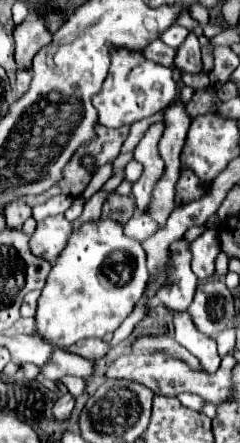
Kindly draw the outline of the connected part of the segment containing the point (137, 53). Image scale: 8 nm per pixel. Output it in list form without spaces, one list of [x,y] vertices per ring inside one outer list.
[[[111,47],[111,68],[103,82],[101,92],[95,94],[93,98],[93,106],[99,114],[99,124],[107,128],[119,128],[155,114],[157,110],[171,104],[175,96],[177,96],[177,86],[171,68],[147,62],[141,50]]]

